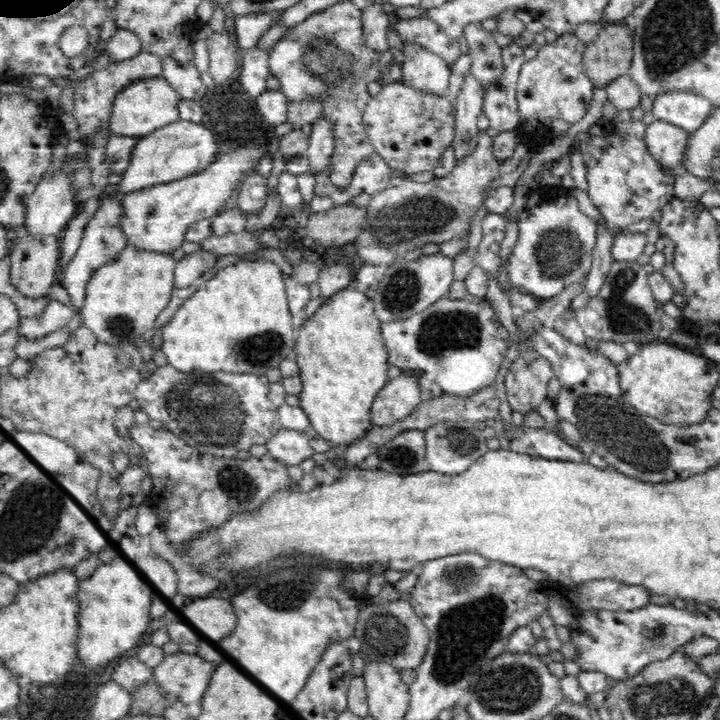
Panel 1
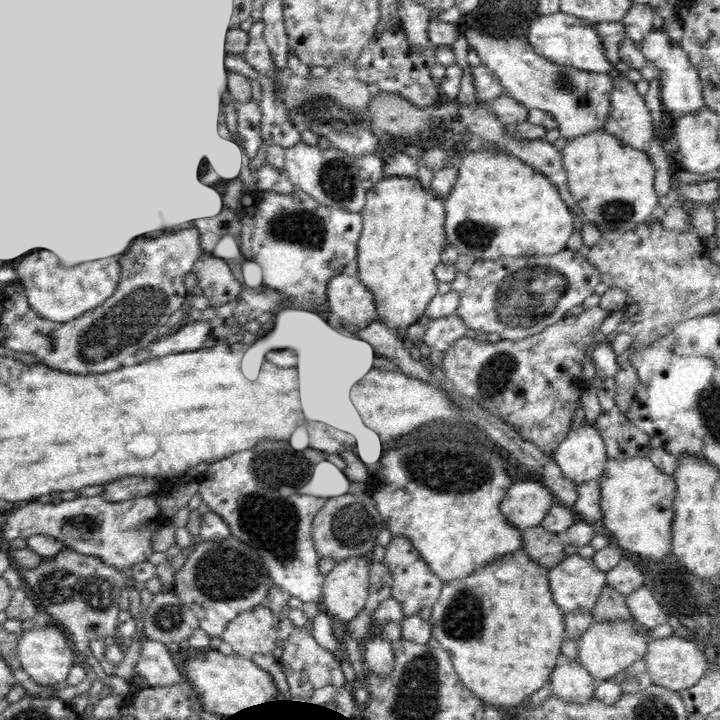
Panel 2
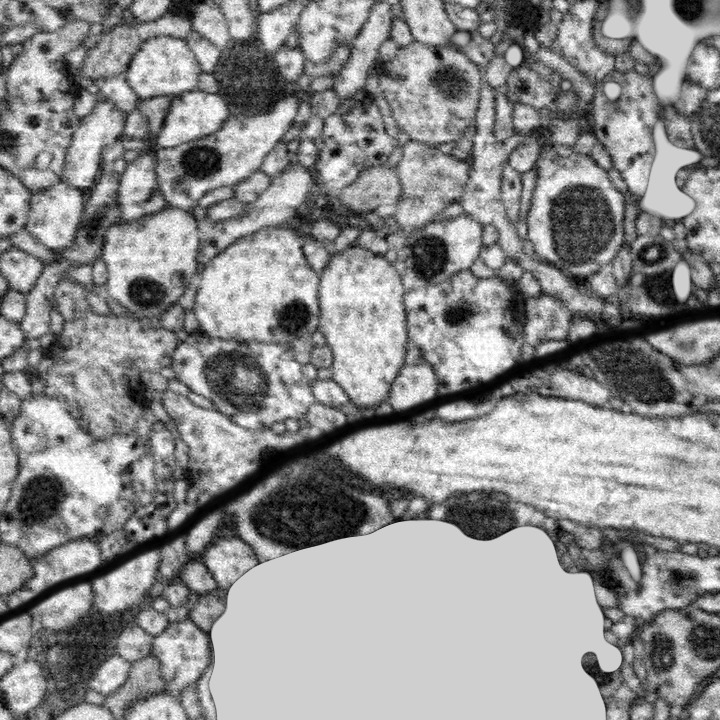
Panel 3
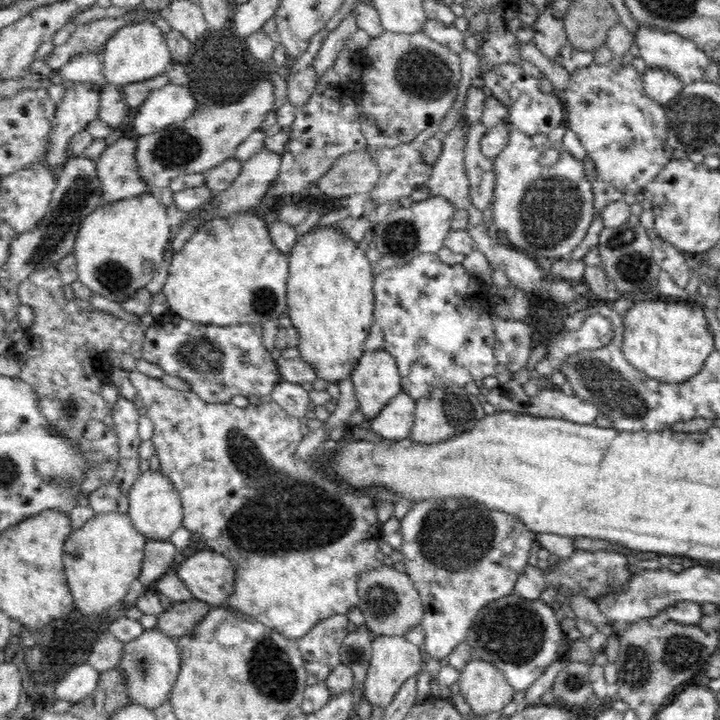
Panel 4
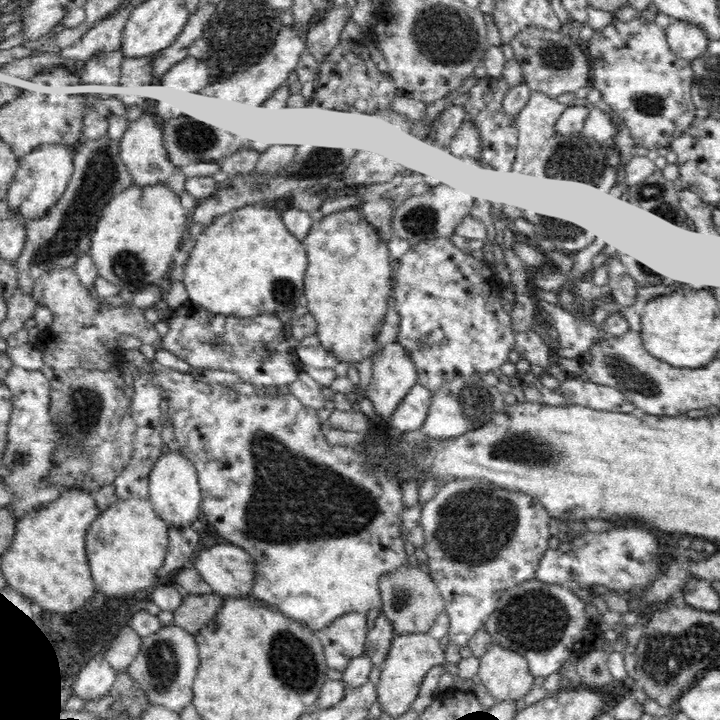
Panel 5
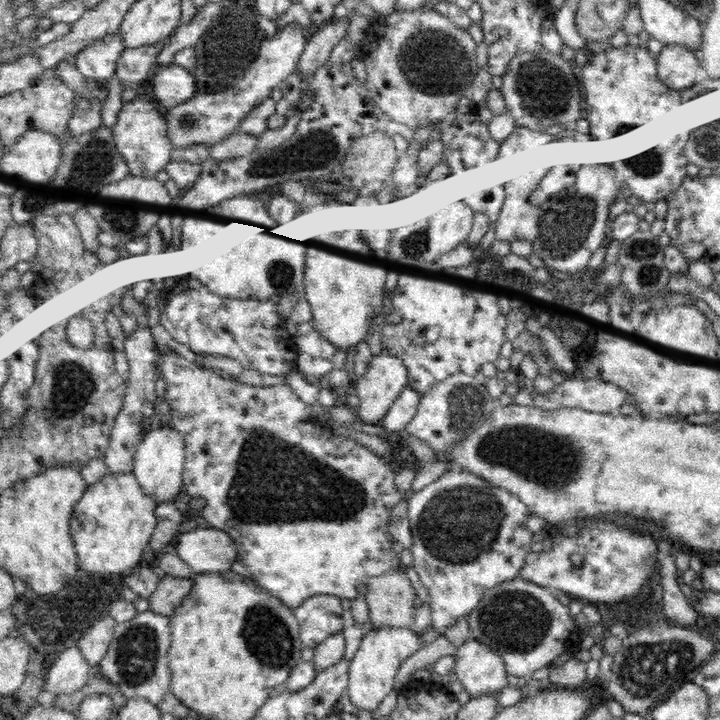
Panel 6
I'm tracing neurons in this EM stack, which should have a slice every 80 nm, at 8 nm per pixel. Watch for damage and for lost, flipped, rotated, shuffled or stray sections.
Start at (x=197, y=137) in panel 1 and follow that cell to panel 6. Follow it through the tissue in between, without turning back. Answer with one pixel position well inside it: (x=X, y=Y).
(x=173, y=85)

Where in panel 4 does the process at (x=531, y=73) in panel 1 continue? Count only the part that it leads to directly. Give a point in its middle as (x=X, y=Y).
(x=549, y=34)

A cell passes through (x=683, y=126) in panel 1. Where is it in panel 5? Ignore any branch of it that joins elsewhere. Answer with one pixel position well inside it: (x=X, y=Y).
(x=680, y=1)

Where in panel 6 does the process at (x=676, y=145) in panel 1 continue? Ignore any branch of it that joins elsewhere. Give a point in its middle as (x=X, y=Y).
(x=679, y=68)

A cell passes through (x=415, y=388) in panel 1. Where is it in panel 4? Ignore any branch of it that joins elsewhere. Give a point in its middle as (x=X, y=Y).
(x=377, y=378)

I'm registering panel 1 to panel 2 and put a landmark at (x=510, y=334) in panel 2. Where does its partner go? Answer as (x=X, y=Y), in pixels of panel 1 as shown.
(x=226, y=449)

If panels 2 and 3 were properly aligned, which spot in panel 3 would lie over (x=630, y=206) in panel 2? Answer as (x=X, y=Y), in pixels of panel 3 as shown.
(x=133, y=288)

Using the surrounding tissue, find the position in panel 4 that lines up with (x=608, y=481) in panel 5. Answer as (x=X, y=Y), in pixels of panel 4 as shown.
(x=587, y=498)

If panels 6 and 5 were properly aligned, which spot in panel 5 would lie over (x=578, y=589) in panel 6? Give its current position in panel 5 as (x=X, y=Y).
(x=597, y=582)

